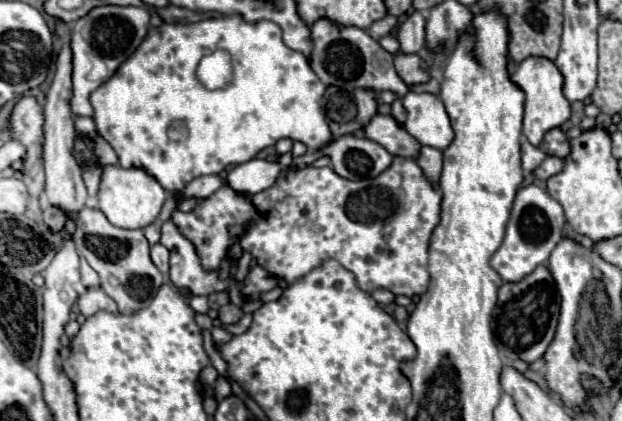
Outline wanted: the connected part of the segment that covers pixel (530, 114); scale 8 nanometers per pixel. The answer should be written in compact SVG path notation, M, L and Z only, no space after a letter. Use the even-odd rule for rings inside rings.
M527 57L523 63L519 63L511 81L525 93L523 133L533 147L541 147L545 133L555 127L561 127L571 117L571 105L563 95L563 75L553 61L543 57Z

